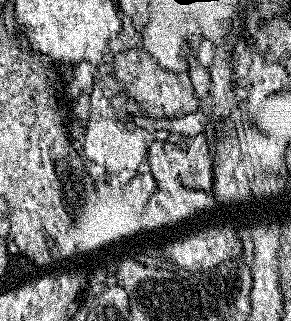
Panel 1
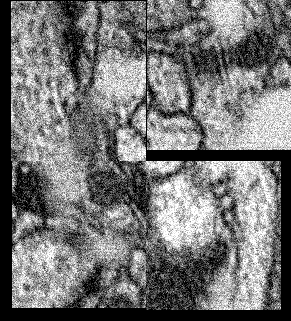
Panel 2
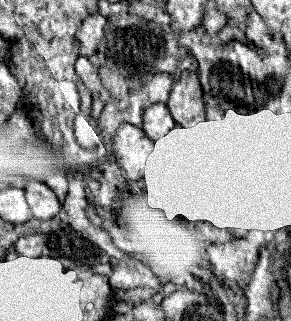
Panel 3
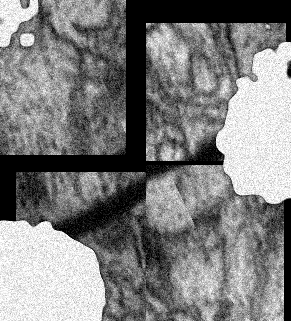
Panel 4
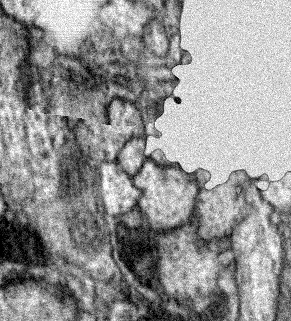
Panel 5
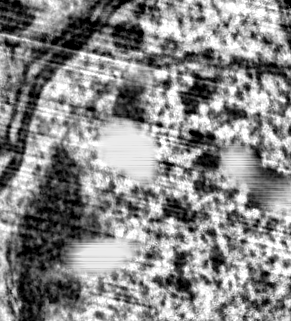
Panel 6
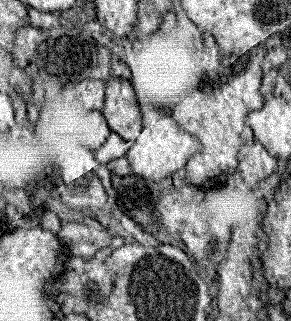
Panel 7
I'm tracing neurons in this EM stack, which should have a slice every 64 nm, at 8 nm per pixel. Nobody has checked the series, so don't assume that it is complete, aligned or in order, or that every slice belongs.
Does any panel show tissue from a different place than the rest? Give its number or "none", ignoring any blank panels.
6

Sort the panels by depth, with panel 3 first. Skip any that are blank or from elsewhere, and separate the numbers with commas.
3, 7, 4, 5, 2, 1

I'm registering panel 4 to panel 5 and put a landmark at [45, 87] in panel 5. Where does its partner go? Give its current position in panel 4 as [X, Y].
[101, 125]

